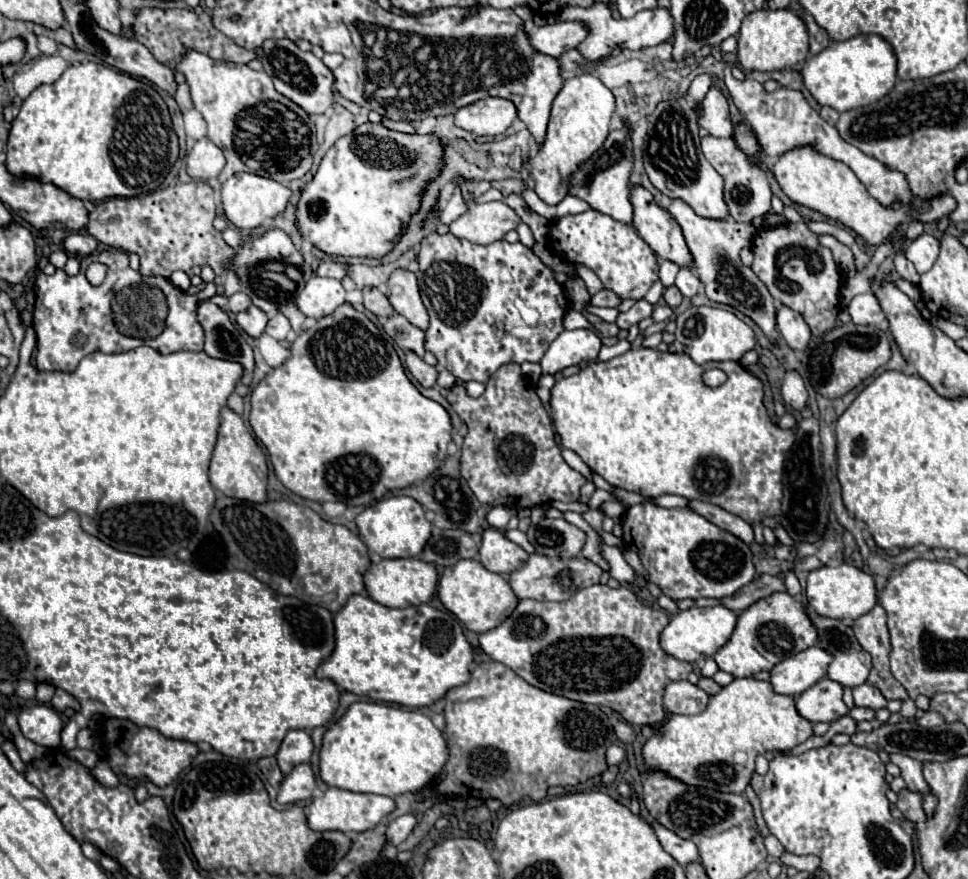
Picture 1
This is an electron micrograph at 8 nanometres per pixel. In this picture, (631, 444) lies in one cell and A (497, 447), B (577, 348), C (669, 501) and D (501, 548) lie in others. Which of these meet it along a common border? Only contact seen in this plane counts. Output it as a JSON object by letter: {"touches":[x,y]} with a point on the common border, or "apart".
{"A":{"touches":[551,420]},"B":{"touches":[587,361]},"C":{"touches":[672,494]},"D":"apart"}

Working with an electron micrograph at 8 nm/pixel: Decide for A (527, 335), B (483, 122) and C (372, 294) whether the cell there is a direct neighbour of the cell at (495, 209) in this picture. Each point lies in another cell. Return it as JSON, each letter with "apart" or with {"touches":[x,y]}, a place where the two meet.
{"A":{"touches":[471,241]},"B":"apart","C":"apart"}

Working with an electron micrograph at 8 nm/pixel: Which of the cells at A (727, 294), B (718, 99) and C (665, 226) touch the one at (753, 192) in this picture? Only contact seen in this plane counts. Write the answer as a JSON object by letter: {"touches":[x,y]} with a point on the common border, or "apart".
{"A":{"touches":[739,221]},"B":{"touches":[720,136]},"C":"apart"}

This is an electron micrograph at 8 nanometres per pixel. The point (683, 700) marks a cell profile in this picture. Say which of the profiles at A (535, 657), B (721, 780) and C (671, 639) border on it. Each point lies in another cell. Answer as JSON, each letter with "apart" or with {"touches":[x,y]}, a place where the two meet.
{"A":{"touches":[663,693]},"B":{"touches":[691,714]},"C":"apart"}

